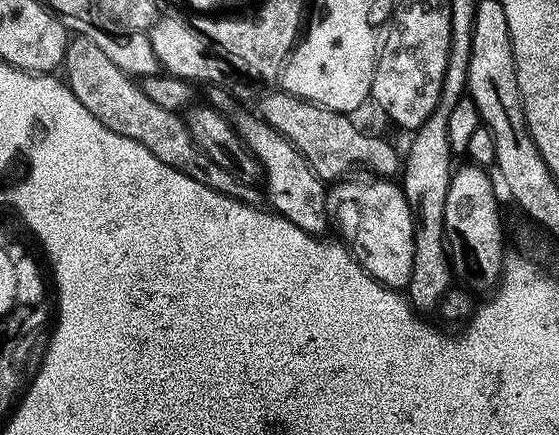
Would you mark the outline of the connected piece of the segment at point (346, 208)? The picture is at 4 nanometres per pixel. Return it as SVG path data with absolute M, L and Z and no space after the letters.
M368 173L345 178L328 191L328 210L344 234L343 242L364 266L364 272L383 287L403 292L410 285L410 277L414 277L416 216L403 190L392 183L395 182Z

